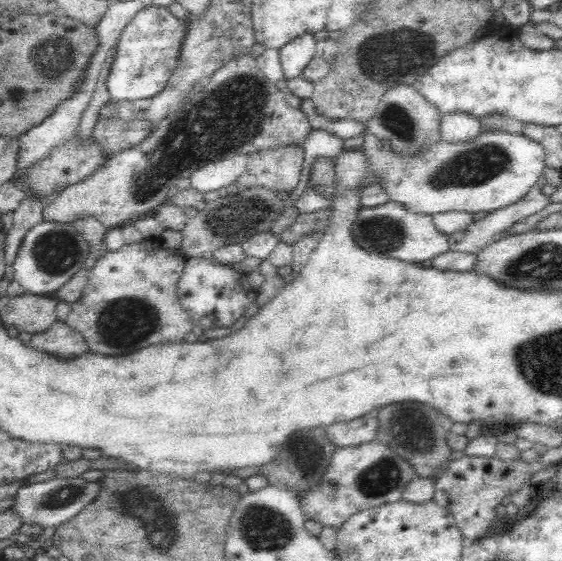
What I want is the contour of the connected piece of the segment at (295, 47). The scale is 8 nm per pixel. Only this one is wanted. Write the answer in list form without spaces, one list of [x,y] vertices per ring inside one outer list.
[[[302,34],[279,49],[282,79],[291,80],[303,75],[304,68],[315,56],[316,42],[313,34]]]

